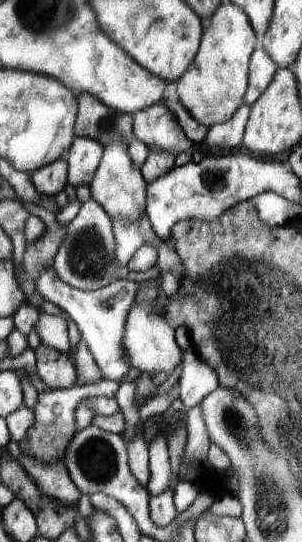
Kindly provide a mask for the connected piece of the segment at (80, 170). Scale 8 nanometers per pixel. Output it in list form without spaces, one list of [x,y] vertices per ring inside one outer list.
[[[77,137],[65,156],[69,161],[69,184],[90,186],[93,175],[104,157],[104,147],[95,139]]]

